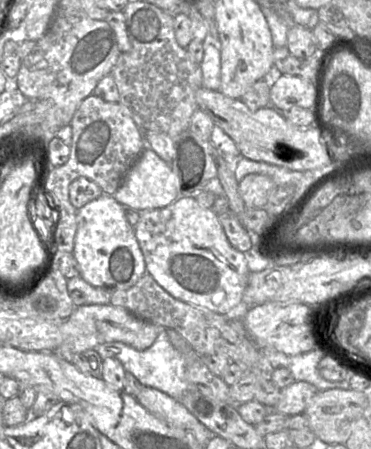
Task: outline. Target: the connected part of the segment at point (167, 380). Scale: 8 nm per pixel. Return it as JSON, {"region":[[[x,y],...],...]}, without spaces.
{"region":[[[162,329],[155,342],[143,351],[122,342],[109,342],[103,345],[116,349],[116,352],[110,352],[114,355],[113,358],[120,361],[125,371],[131,373],[145,387],[158,389],[176,400],[180,399],[189,388],[196,388],[189,382],[185,360],[170,343],[166,329]]]}

